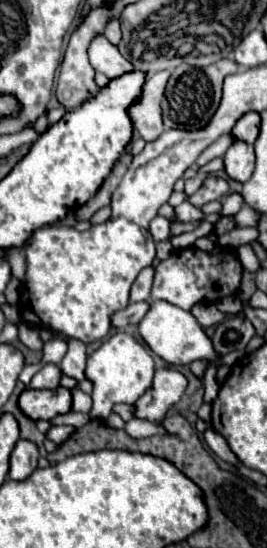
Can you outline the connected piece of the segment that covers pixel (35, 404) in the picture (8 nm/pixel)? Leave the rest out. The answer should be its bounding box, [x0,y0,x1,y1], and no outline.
[20,387,72,421]

